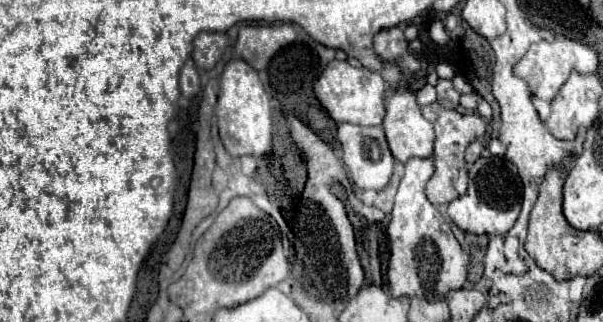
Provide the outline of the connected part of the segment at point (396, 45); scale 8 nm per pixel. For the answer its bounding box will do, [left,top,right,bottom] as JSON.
[375,29,407,61]

